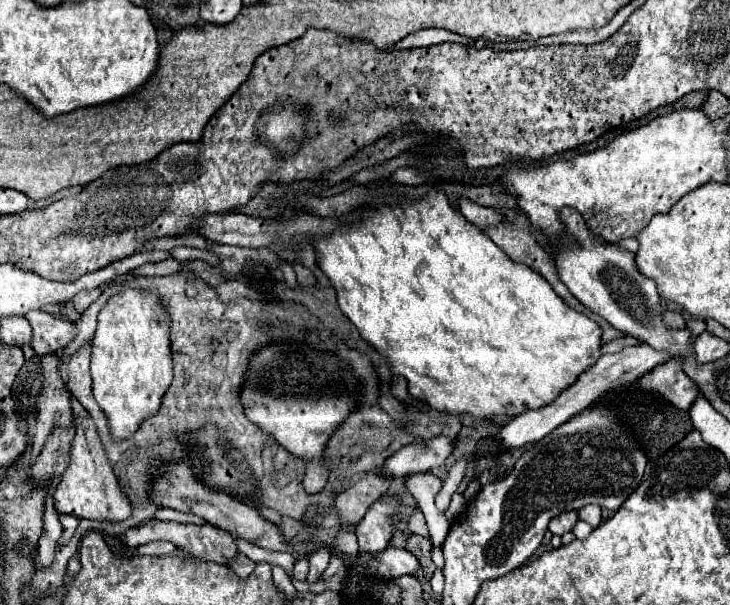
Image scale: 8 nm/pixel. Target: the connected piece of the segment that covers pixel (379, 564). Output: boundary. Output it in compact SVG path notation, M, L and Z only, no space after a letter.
M389 547L389 551L383 551L381 555L377 555L377 559L373 559L373 571L377 571L377 575L385 579L415 575L417 569L419 569L419 561L407 549Z

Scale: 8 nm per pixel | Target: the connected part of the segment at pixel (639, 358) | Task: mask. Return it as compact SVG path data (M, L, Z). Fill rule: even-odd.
M639 343L637 347L625 347L617 355L601 355L599 361L593 367L589 367L585 373L581 373L579 379L569 389L565 389L553 403L549 403L549 405L545 405L541 409L525 411L525 413L513 417L511 423L507 423L505 427L501 427L497 439L499 439L501 447L507 447L507 449L523 447L527 443L537 443L545 435L549 435L555 427L563 425L573 415L577 415L579 411L583 411L585 407L589 407L593 401L597 401L603 393L607 393L611 389L617 389L621 385L625 385L625 383L631 383L631 381L635 381L639 377L643 377L645 373L649 373L657 365L669 361L671 357L673 355L669 351L657 351L651 345L647 345L647 343Z

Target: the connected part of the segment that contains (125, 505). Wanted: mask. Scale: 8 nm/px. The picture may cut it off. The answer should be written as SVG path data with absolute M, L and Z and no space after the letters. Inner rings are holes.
M73 401L73 421L75 421L75 437L71 441L69 465L61 475L61 481L53 489L55 509L59 513L69 513L85 519L109 519L123 521L131 515L131 505L127 497L117 487L117 479L113 469L109 469L109 461L105 459L105 451L101 447L97 429L89 419L89 413L81 407L81 403Z

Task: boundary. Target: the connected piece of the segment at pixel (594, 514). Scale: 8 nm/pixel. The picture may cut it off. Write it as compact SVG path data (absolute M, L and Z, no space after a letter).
M589 505L589 507L579 509L579 511L577 511L577 515L579 515L579 519L581 519L581 521L589 523L591 527L599 527L599 523L601 523L601 509L599 509L599 507L595 507L595 505Z

